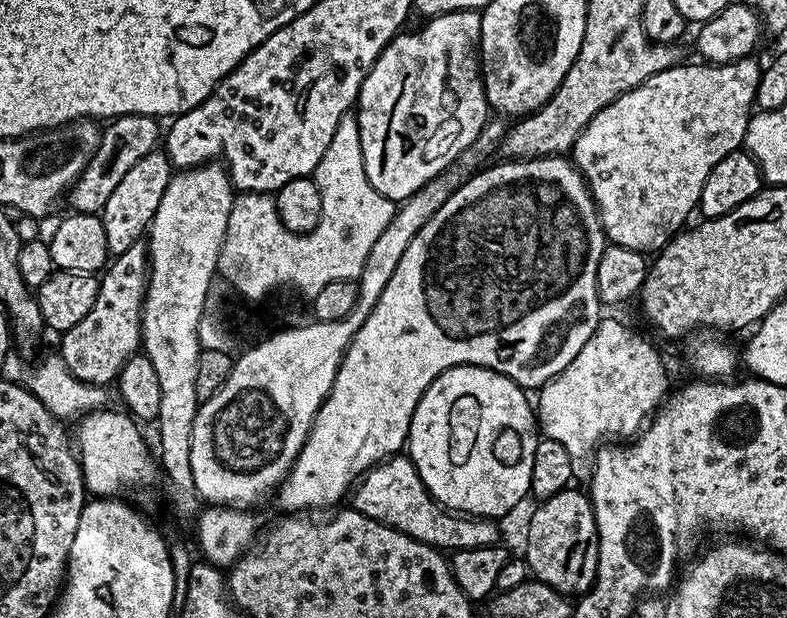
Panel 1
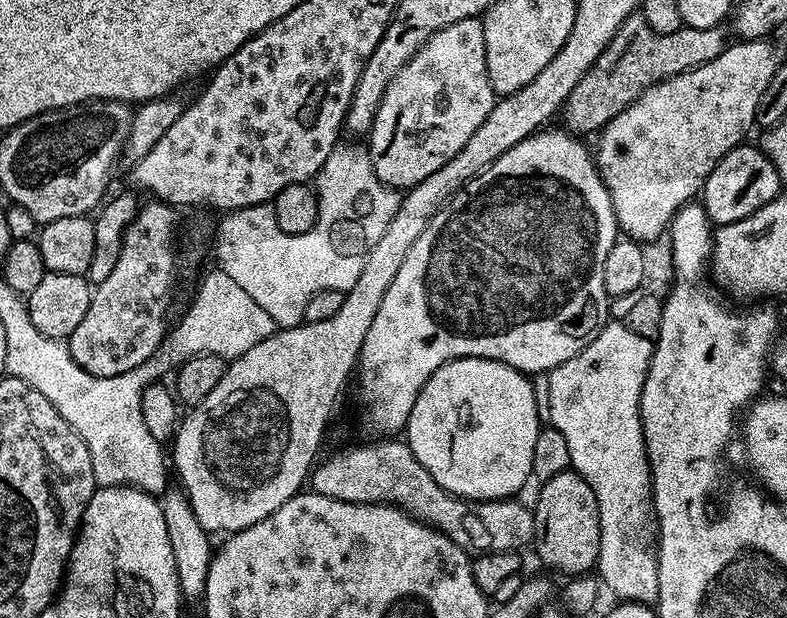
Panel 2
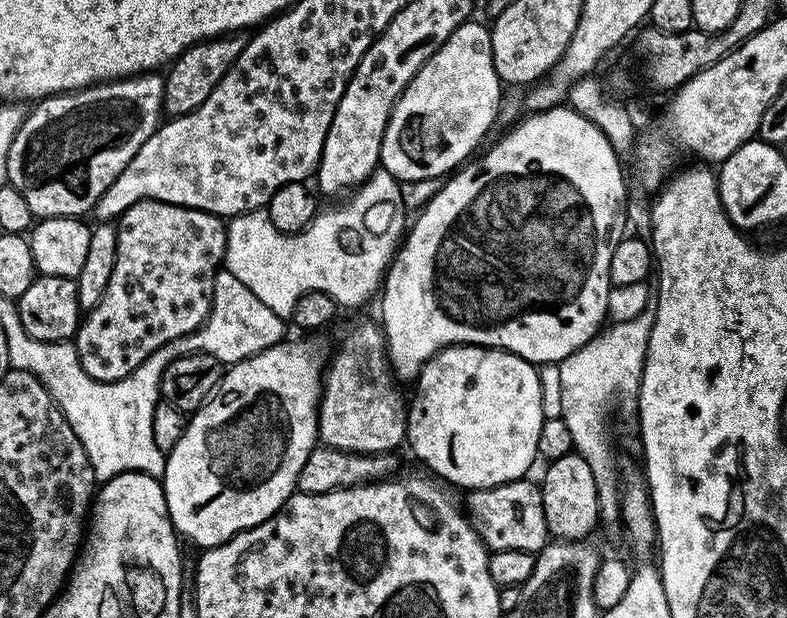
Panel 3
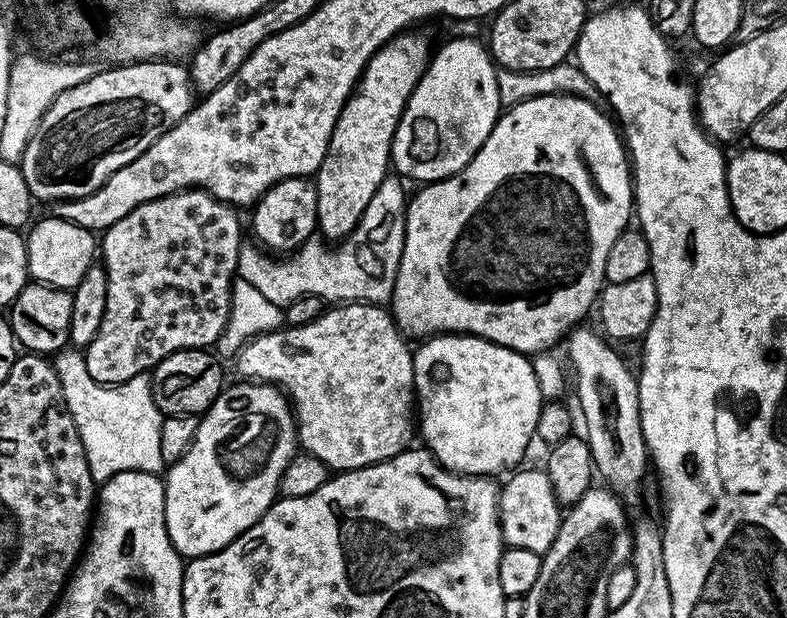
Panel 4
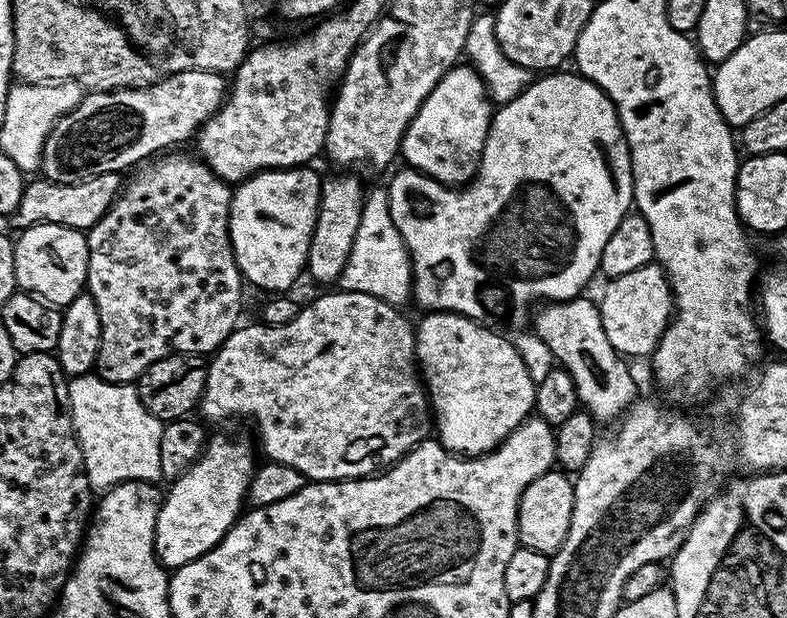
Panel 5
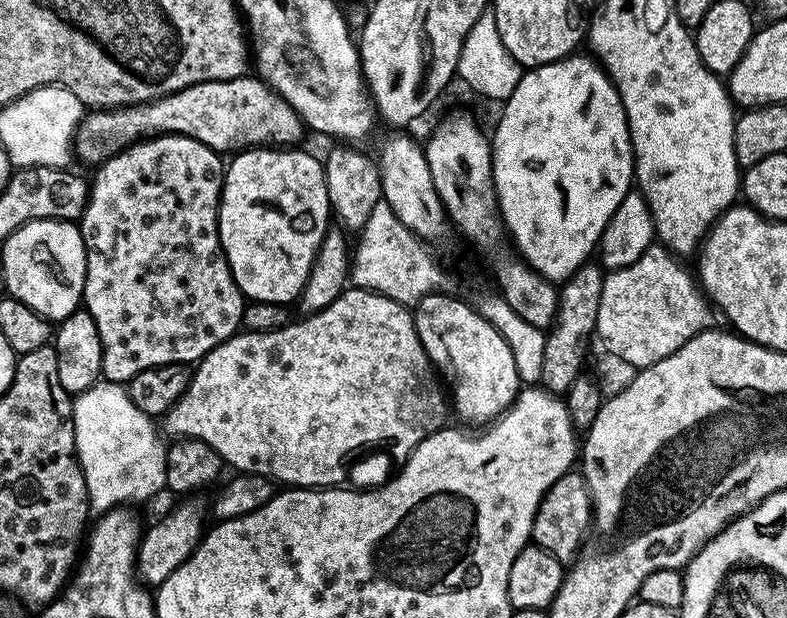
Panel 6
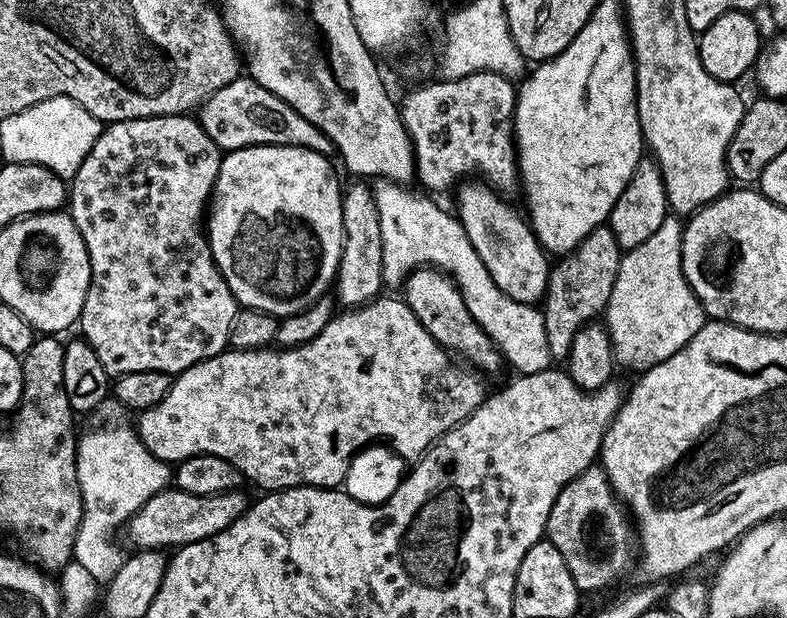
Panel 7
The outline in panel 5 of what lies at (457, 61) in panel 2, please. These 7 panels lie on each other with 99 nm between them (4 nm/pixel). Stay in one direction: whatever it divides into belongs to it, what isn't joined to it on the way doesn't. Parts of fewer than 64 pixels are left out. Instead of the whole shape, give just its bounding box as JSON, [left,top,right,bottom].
[400,66,494,186]

